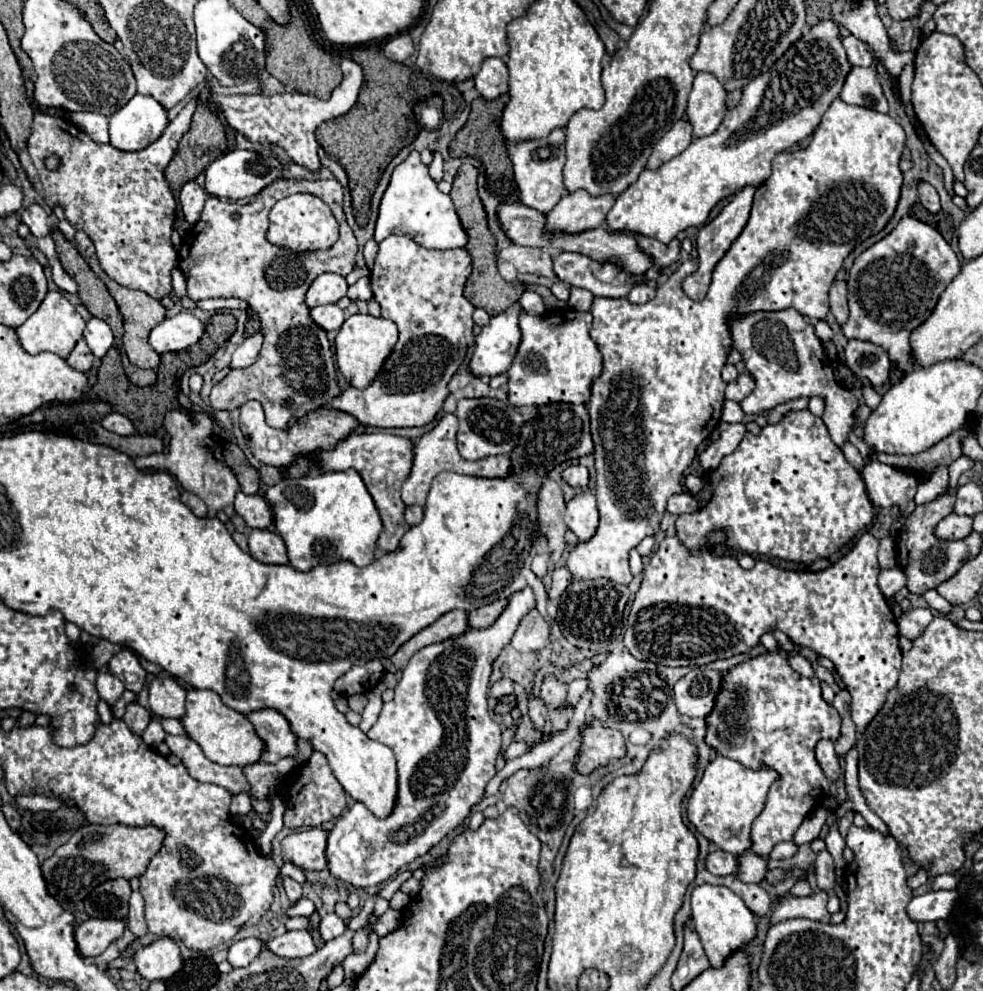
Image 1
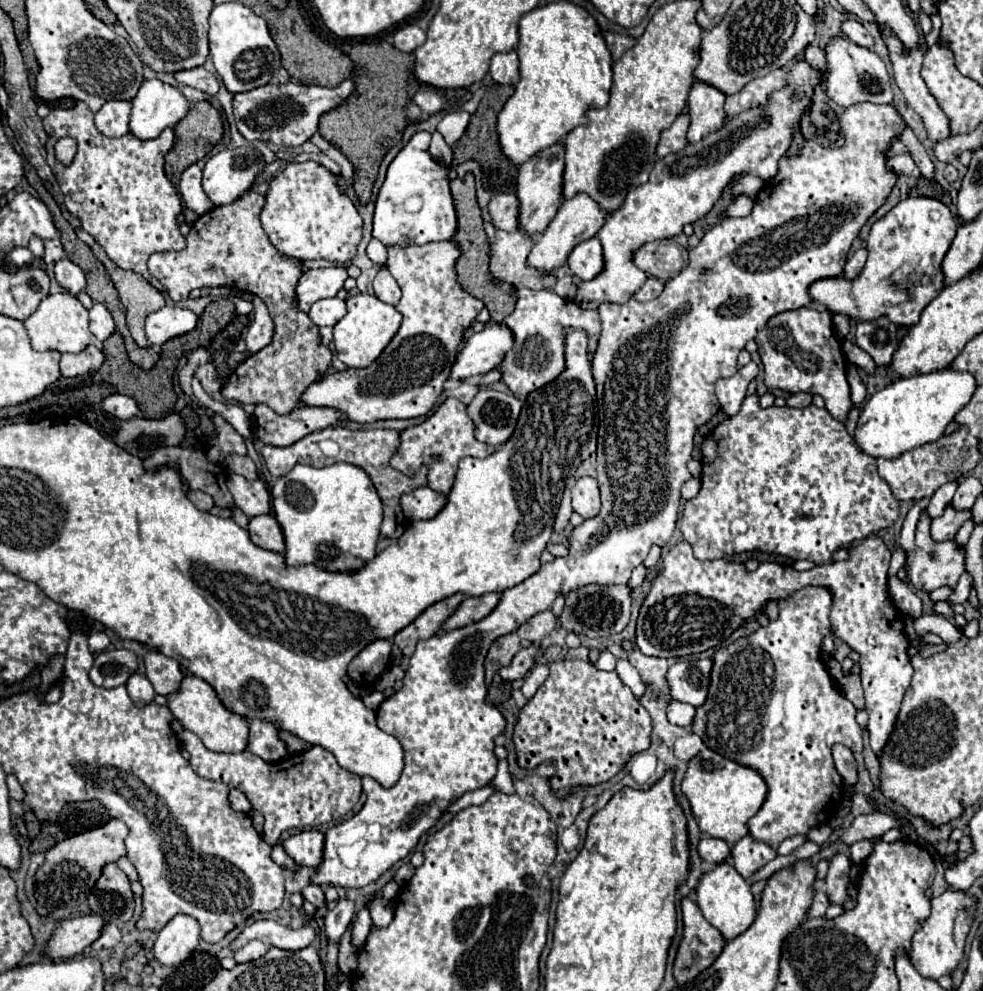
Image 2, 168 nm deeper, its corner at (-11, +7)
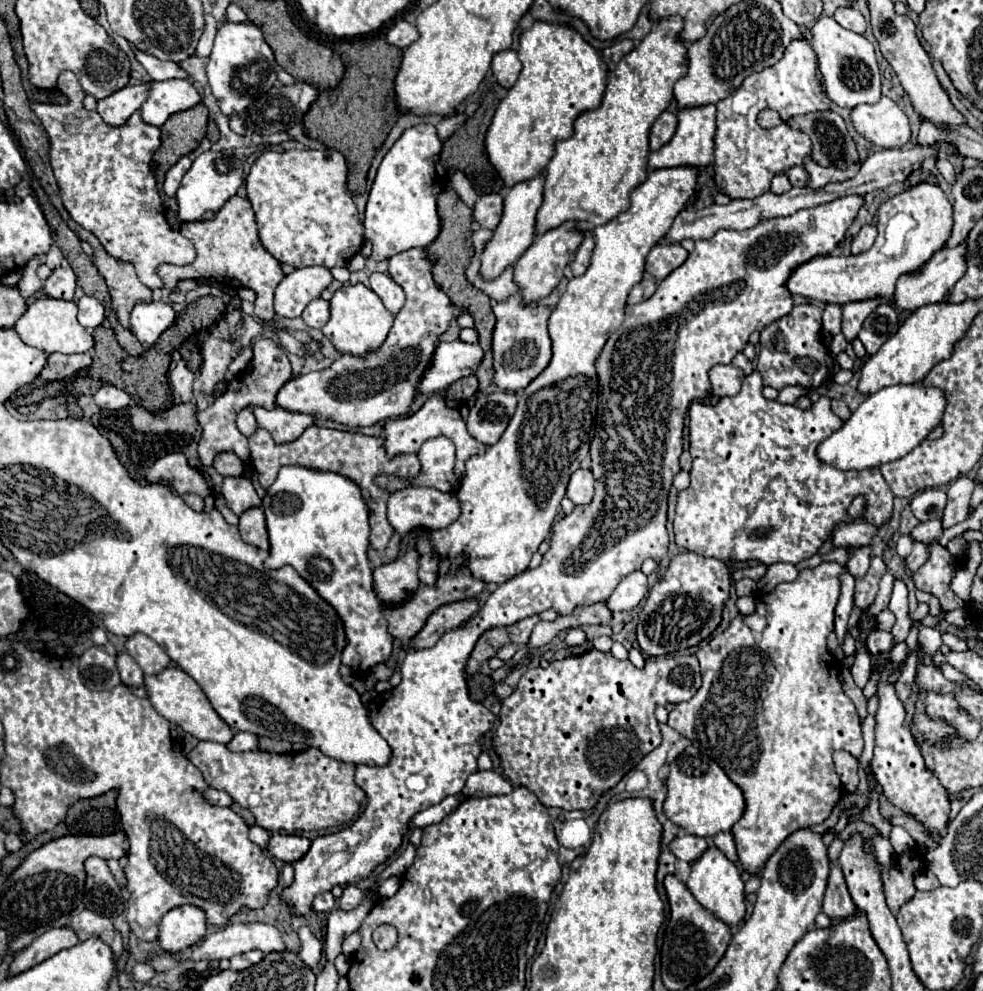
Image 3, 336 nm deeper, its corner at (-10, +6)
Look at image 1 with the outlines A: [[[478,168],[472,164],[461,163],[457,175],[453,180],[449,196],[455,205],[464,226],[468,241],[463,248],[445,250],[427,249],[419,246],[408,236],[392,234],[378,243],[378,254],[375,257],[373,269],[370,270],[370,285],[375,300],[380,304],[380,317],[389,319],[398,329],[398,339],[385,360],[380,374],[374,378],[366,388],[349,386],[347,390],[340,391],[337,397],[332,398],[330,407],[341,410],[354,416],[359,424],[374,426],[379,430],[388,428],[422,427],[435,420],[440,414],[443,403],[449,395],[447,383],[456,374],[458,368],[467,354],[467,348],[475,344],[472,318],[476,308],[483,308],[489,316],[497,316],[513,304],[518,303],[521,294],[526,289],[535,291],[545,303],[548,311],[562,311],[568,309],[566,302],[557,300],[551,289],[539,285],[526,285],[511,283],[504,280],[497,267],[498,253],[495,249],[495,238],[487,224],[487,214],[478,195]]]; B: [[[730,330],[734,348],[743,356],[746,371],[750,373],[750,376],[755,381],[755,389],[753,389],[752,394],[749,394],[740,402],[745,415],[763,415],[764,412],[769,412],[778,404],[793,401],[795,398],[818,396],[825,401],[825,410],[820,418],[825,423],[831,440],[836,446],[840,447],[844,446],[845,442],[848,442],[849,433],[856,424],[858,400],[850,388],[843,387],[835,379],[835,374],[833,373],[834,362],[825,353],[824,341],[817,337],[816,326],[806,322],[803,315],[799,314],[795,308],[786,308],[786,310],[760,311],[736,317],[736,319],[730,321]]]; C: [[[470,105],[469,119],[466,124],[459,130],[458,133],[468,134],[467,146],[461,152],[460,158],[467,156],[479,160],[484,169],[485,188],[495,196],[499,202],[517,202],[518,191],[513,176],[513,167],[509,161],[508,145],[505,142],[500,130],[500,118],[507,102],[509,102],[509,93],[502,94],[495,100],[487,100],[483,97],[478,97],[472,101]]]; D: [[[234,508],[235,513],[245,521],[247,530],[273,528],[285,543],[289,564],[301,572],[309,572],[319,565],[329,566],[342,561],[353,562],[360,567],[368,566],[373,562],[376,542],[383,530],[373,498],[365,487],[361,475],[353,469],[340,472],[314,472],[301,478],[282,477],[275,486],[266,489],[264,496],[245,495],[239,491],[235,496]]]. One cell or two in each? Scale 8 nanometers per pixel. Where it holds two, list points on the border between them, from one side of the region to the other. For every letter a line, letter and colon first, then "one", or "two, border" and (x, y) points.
A: two, border (463, 249), (470, 258), (471, 269), (462, 287), (462, 293), (476, 307)
B: one
C: one
D: two, border (264, 496), (272, 515), (273, 527)

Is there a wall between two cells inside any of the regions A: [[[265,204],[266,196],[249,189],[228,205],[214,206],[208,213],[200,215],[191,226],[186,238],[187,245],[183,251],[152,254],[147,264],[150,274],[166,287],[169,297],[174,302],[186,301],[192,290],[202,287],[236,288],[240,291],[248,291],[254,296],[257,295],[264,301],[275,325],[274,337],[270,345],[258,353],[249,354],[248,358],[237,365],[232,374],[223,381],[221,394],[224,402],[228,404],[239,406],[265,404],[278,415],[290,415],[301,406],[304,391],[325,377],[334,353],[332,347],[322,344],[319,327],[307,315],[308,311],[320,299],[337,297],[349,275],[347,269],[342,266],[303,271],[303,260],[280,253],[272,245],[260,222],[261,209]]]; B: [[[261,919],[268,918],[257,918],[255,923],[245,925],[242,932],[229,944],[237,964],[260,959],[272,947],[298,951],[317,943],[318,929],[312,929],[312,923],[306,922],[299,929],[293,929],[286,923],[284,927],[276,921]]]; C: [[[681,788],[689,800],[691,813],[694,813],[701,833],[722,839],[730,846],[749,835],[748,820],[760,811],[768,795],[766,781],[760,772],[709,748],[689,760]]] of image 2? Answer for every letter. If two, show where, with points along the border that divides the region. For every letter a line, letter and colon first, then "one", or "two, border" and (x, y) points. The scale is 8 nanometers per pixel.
A: two, border (303, 271), (295, 286), (295, 294), (297, 306), (306, 314)
B: two, border (268, 948), (257, 938), (252, 938), (234, 952)
C: one

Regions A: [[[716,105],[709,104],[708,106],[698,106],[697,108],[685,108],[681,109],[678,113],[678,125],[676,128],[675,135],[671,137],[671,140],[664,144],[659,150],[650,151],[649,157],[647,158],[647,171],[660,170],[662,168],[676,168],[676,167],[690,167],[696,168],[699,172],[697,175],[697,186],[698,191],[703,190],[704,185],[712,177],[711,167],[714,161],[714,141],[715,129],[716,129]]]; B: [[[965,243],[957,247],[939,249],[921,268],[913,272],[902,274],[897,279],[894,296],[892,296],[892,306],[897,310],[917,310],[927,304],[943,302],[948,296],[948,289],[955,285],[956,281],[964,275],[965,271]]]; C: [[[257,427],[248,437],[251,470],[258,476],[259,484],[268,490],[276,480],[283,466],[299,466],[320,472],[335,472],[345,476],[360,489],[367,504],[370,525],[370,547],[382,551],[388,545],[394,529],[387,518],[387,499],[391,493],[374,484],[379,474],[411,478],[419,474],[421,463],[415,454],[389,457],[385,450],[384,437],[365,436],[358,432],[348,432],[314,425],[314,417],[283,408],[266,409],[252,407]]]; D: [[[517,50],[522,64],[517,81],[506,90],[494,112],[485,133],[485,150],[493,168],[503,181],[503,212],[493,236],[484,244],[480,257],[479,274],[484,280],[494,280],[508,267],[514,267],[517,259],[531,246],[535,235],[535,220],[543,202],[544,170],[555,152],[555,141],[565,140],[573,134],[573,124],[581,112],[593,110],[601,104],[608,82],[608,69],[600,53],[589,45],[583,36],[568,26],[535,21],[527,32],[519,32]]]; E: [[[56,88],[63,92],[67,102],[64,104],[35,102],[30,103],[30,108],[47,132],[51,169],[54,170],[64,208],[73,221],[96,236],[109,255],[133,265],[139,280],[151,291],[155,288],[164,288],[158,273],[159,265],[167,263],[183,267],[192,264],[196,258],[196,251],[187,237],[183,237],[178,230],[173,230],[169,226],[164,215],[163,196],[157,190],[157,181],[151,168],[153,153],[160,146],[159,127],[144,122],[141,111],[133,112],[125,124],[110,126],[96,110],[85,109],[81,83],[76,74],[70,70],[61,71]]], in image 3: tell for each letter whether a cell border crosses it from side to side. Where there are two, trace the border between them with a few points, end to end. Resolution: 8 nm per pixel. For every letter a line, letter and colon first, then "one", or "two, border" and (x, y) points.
A: one
B: one
C: two, border (313, 425), (309, 425), (295, 439), (286, 443), (277, 443), (264, 427), (257, 427)
D: two, border (543, 175), (535, 175), (505, 188)
E: one

